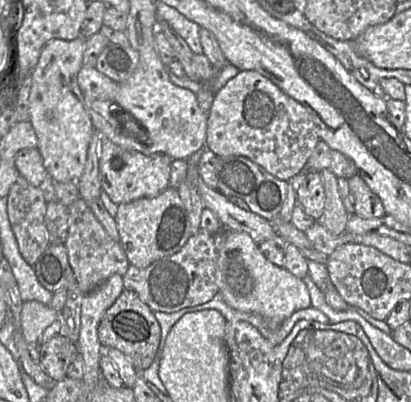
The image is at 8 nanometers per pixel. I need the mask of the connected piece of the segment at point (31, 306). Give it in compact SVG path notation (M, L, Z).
M35 300L24 302L21 311L23 338L30 344L39 344L44 330L57 319L60 319L60 312L49 305Z

